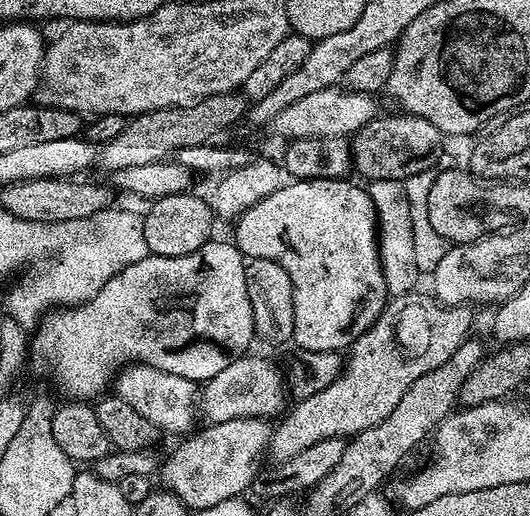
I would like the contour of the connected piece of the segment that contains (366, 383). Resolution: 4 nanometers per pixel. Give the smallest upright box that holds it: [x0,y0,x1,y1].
[267,290,473,463]

